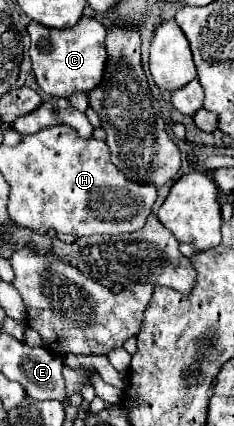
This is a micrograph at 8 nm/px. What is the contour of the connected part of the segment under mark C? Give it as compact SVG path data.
M81 16L79 22L65 30L53 30L37 22L29 22L31 62L39 88L51 96L69 96L71 92L89 92L101 82L105 68L105 26L97 18Z

